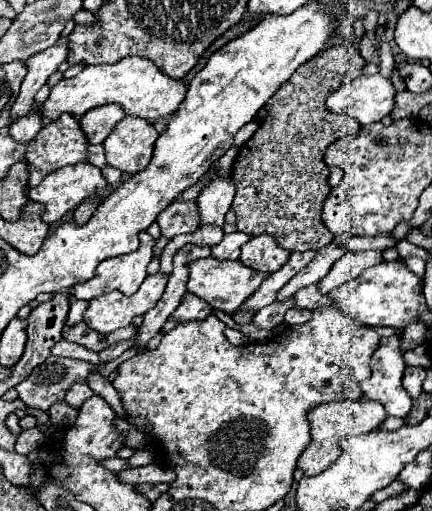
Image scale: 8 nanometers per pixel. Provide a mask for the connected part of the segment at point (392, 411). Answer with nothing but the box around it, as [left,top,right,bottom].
[361,335,411,417]

